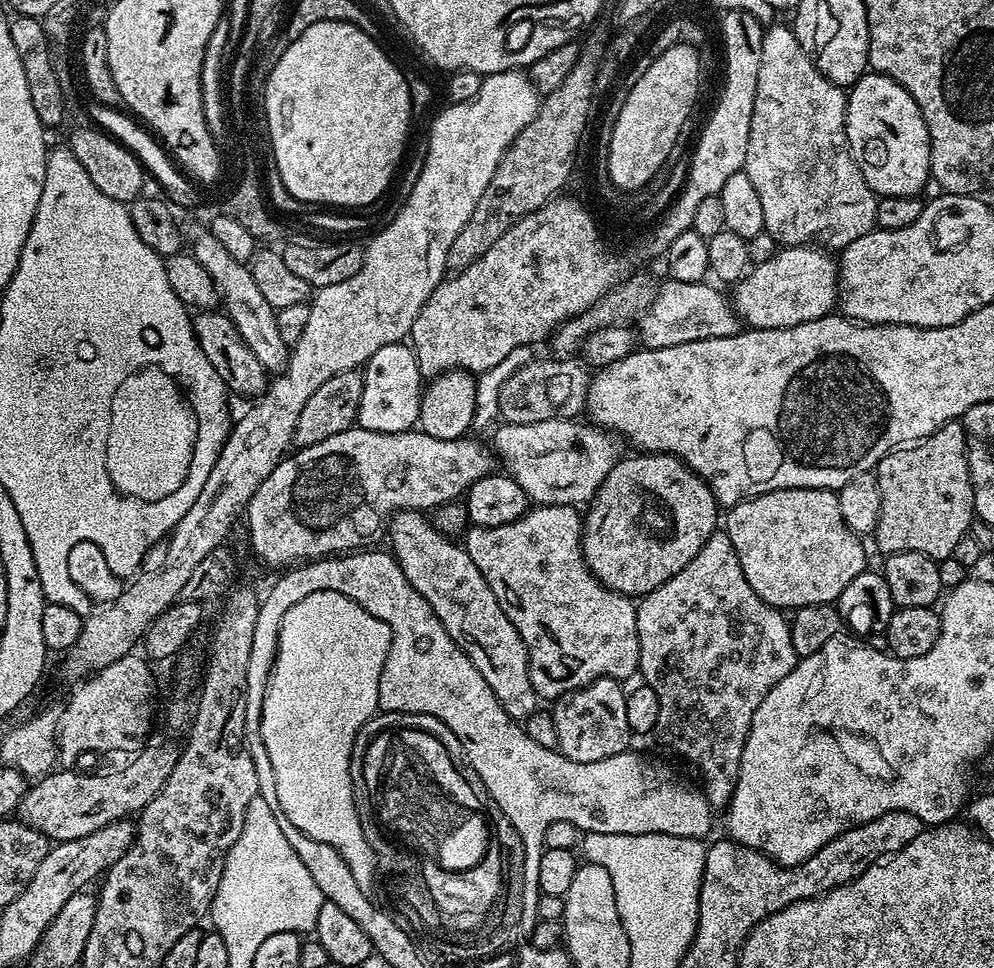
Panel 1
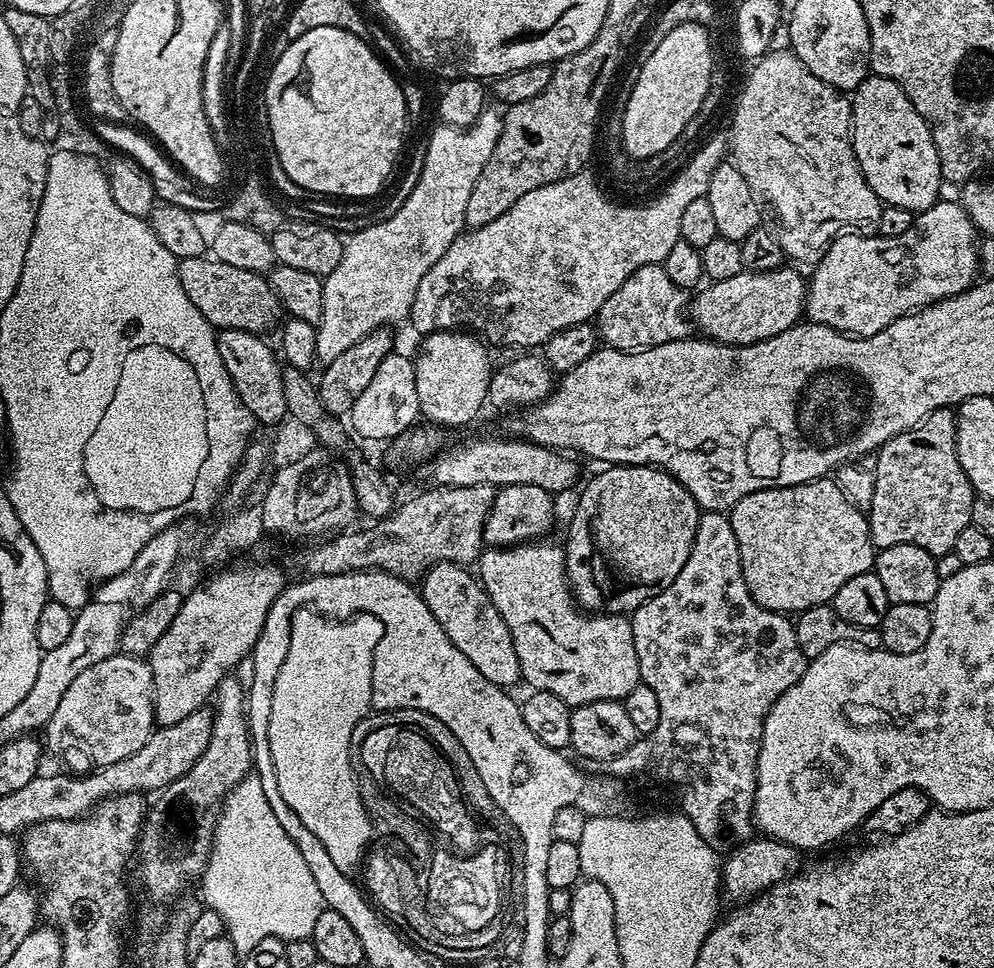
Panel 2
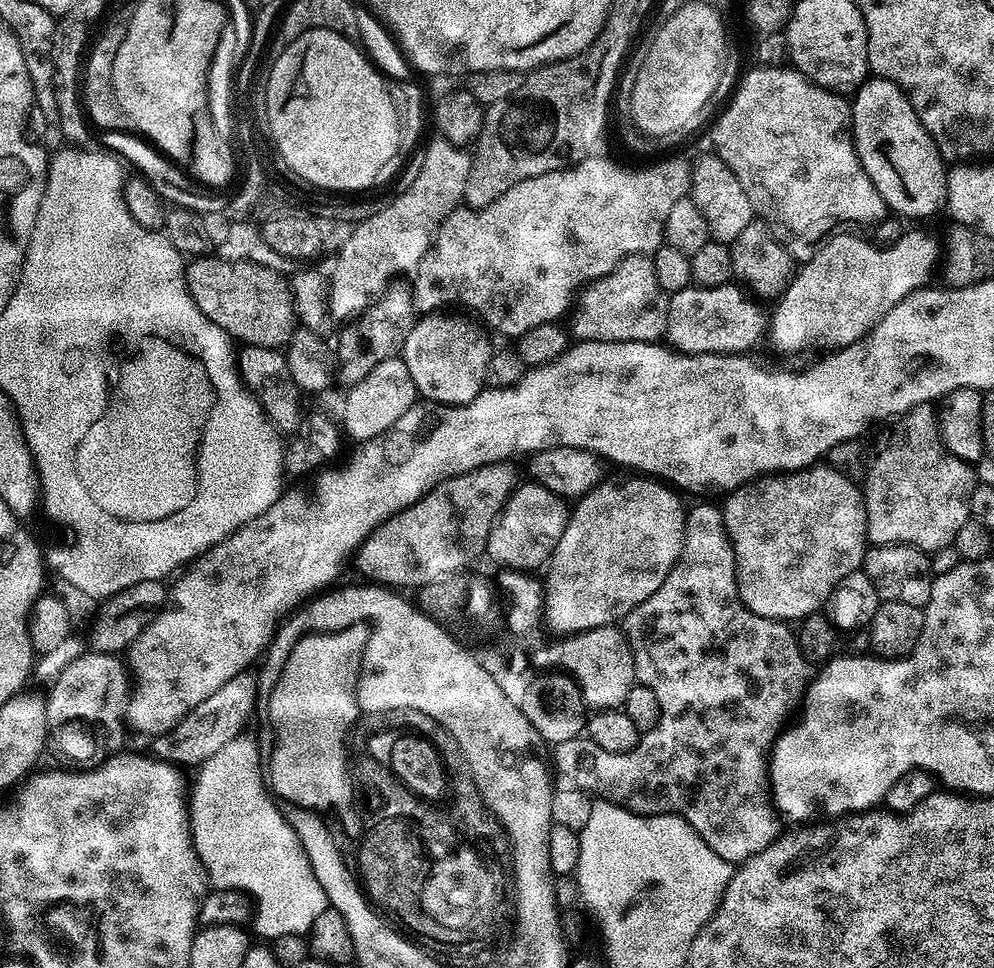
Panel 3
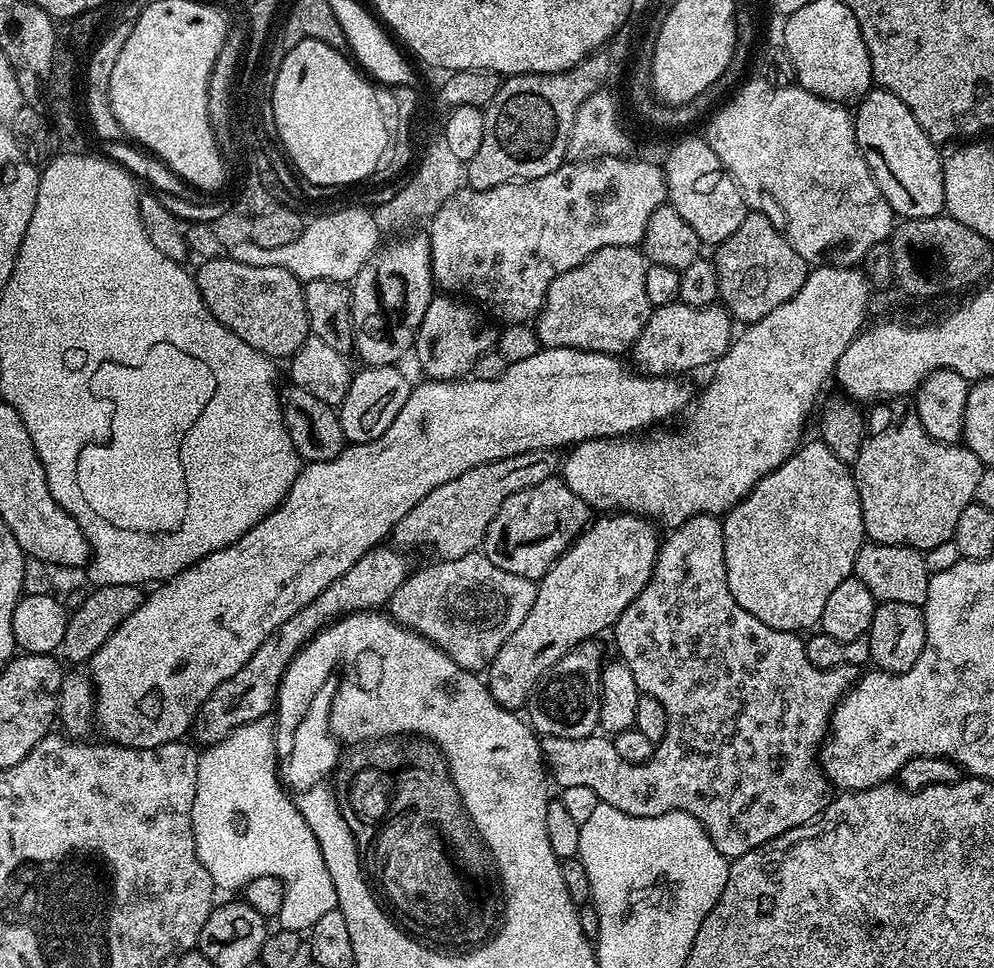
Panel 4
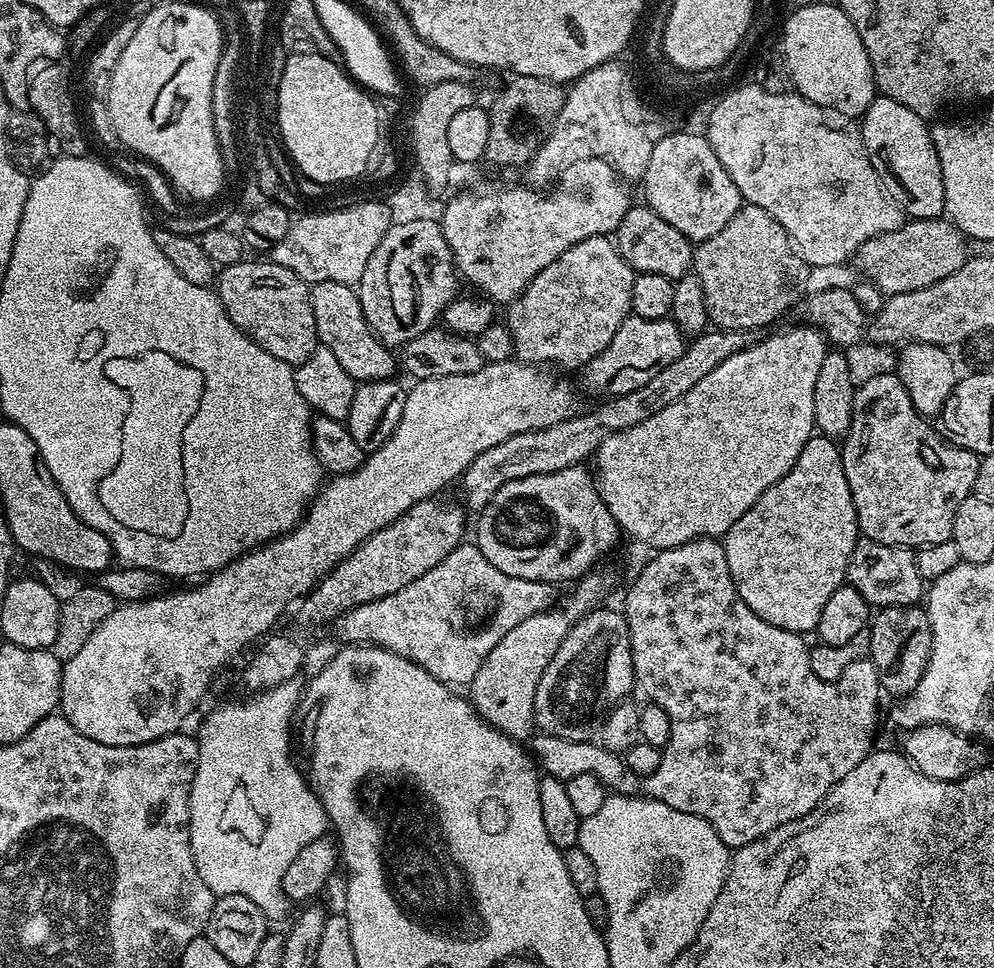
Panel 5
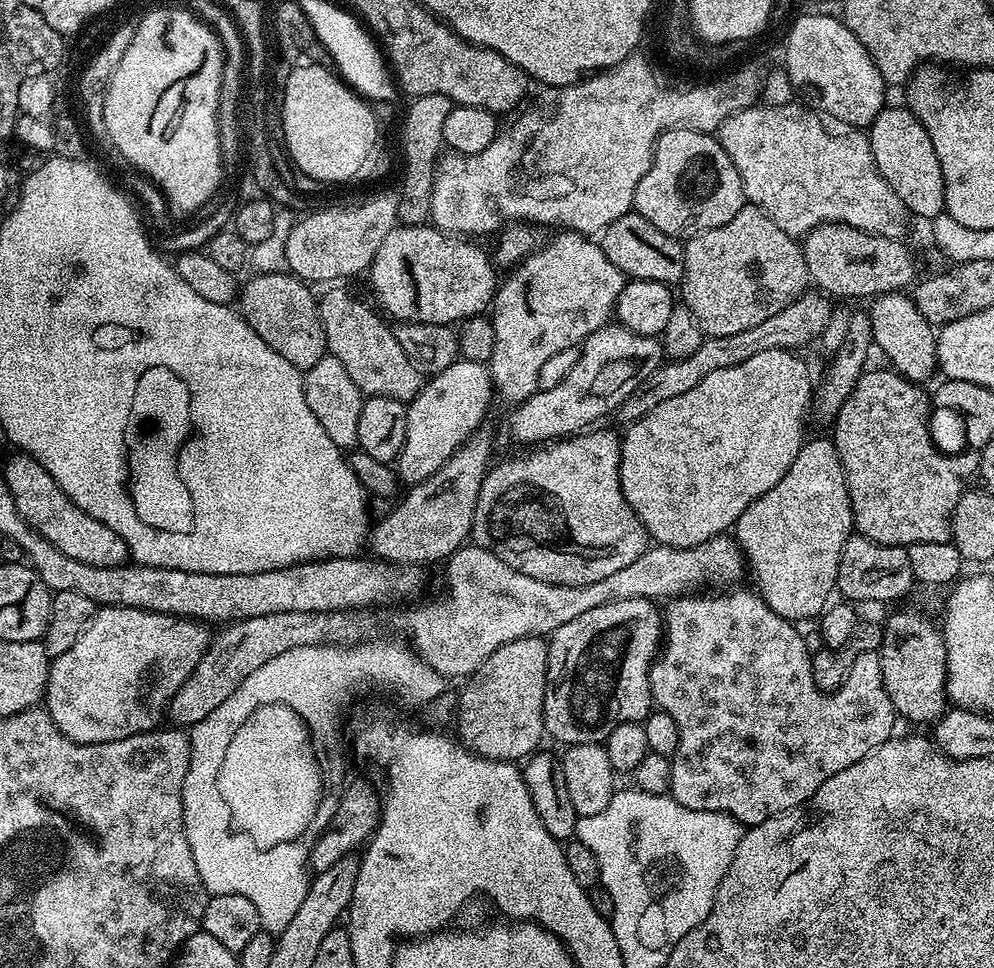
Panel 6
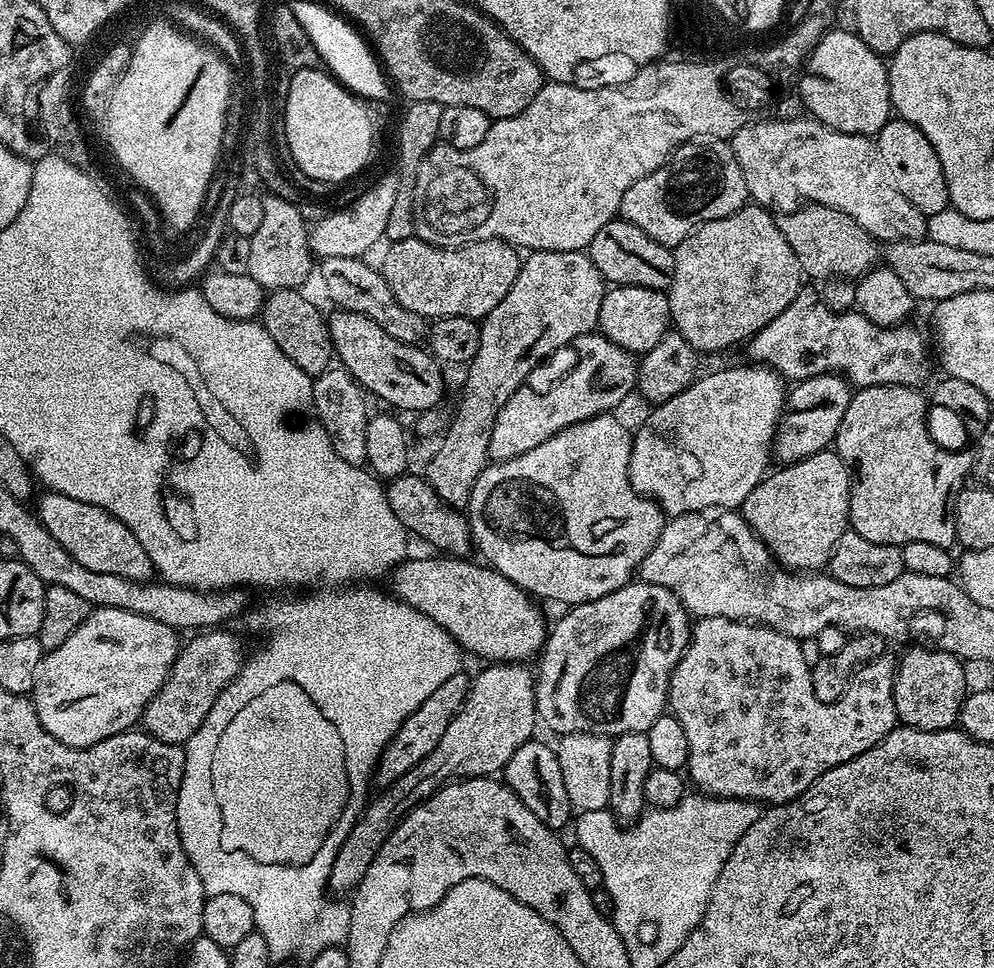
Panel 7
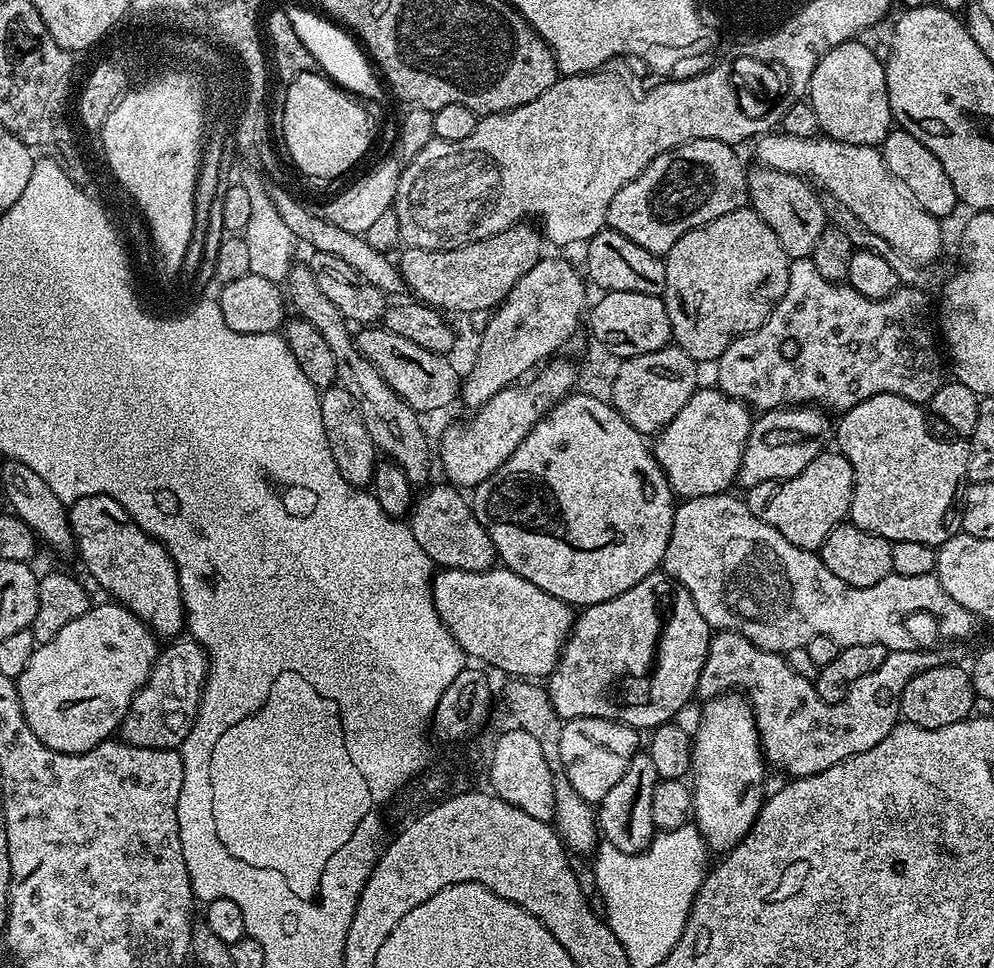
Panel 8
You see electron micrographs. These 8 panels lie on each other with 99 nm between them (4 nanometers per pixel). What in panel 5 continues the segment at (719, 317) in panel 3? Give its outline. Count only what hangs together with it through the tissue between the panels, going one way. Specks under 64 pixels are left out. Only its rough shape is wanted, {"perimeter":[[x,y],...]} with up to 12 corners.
{"perimeter":[[629,314],[588,364],[596,398],[646,386],[684,353],[670,318]]}

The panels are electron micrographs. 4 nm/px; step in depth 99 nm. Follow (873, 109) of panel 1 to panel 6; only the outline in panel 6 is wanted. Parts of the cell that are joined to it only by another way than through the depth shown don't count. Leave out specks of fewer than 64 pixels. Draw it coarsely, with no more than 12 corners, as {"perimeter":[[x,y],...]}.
{"perimeter":[[886,106],[866,132],[876,168],[913,217],[944,212],[926,126]]}

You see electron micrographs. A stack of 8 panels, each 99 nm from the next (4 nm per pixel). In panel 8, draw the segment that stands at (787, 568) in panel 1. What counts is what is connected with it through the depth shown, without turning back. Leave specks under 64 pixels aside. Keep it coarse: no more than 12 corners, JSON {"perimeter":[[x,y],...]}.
{"perimeter":[[825,450],[747,489],[754,518],[816,552],[845,523],[856,473]]}

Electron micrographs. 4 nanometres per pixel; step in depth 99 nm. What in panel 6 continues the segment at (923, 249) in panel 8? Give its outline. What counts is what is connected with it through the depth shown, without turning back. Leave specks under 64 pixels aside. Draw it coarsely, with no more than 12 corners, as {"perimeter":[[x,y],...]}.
{"perimeter":[[799,103],[718,139],[745,201],[793,238],[895,240],[910,213],[867,135]]}

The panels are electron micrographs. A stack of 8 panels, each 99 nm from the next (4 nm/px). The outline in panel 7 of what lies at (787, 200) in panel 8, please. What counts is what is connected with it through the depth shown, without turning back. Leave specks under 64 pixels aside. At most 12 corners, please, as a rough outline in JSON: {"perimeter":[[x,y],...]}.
{"perimeter":[[808,202],[778,223],[805,277],[859,278],[878,241]]}

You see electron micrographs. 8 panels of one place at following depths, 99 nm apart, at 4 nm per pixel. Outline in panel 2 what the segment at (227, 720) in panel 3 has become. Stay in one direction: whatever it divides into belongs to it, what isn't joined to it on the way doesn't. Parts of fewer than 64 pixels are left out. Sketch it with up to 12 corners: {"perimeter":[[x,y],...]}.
{"perimeter":[[213,709],[157,727],[117,764],[89,771],[103,802],[182,778],[210,746]]}

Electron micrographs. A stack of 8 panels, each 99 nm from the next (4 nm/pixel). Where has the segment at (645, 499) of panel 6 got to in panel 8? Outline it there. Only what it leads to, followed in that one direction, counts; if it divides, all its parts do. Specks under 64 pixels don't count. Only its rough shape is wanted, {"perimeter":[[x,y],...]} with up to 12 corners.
{"perimeter":[[719,387],[655,437],[677,497],[737,483],[753,413]]}

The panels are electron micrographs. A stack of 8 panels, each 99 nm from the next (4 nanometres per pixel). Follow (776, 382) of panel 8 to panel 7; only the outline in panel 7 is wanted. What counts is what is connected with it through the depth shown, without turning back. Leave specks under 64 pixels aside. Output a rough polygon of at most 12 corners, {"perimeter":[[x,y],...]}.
{"perimeter":[[804,290],[747,341],[788,382],[920,386],[923,334]]}

